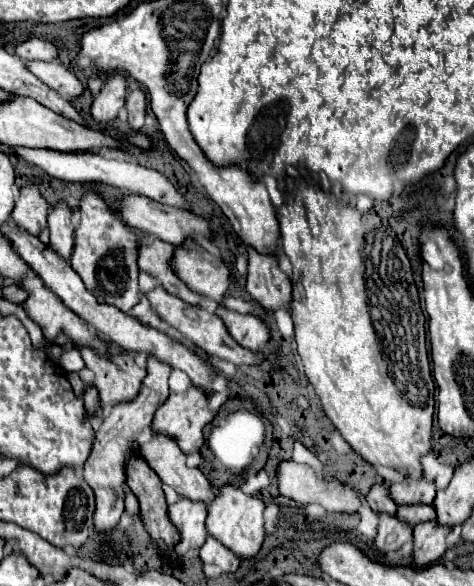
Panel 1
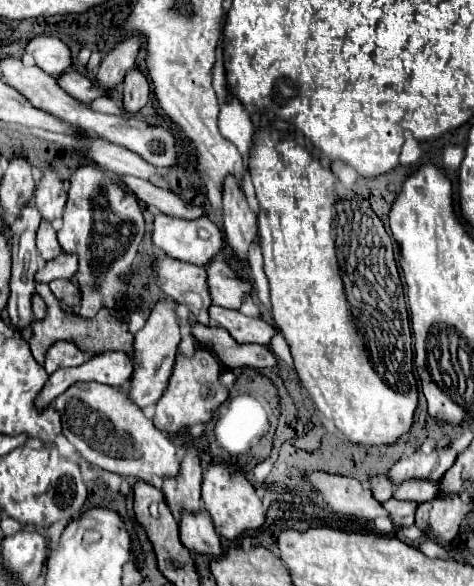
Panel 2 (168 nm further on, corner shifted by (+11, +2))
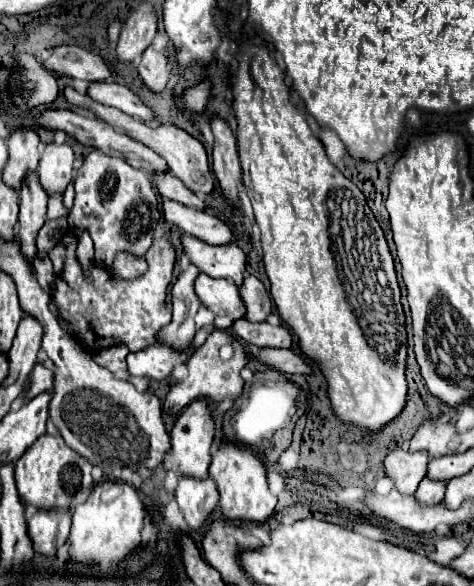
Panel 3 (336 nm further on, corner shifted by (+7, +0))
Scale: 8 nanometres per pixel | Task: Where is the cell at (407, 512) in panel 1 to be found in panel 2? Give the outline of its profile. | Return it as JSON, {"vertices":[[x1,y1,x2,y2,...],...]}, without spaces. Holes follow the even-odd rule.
{"vertices":[[413,478,413,480,405,480,397,486,395,490,395,498,401,498,401,500,413,500,417,504,423,504,431,498,437,496,439,492,439,480,421,480,421,478]]}

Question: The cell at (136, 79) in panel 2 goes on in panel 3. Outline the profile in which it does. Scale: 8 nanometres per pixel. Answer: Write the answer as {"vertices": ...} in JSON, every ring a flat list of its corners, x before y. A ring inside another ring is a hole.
{"vertices":[[147,48,141,56,137,72,143,84,151,92,163,92,167,84,167,56,163,52,155,52,153,48]]}

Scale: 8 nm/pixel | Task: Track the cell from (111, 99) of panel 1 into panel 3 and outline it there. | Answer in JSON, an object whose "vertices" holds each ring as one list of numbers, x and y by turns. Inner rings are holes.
{"vertices":[[141,4,139,8,135,8,135,12,127,18,127,22,121,28,121,36,117,42,117,58,121,62,133,62,145,52,155,34,157,34,155,10,149,4]]}

